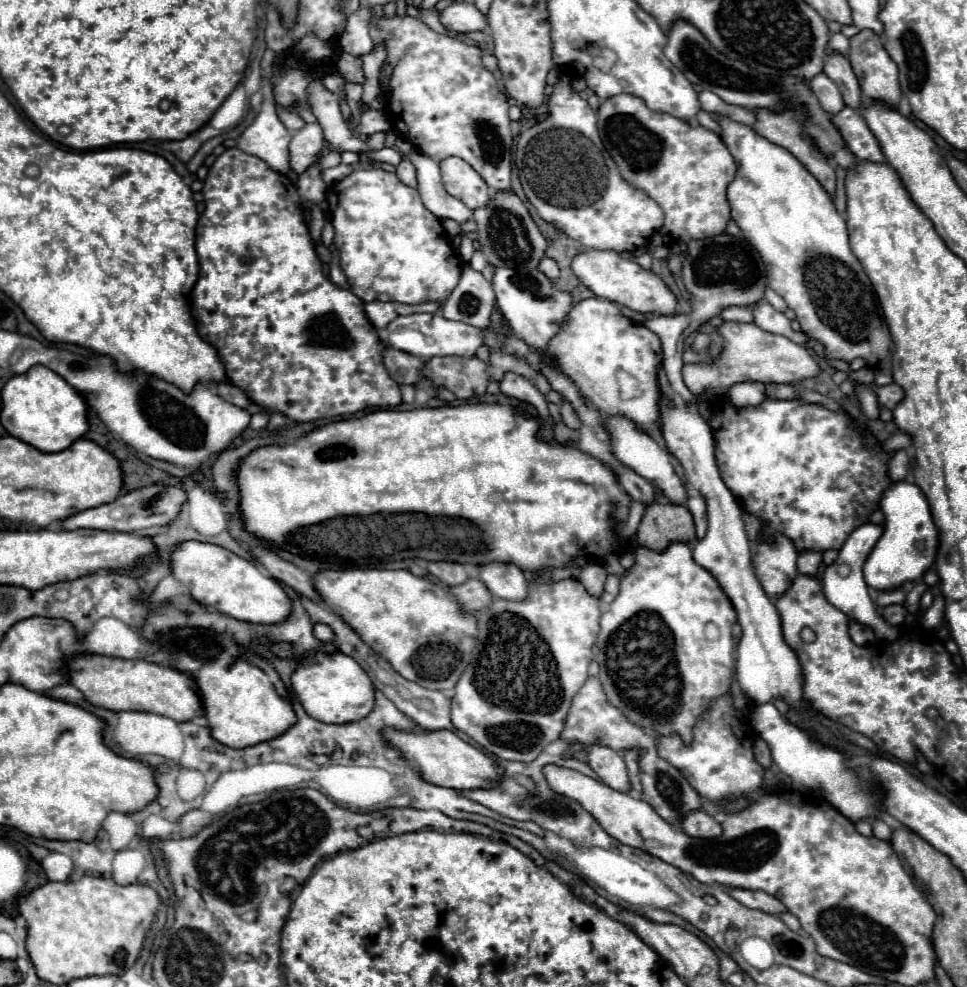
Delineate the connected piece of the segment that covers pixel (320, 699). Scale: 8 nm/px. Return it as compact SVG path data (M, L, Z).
M310 655L292 675L292 689L310 717L322 723L352 723L374 709L374 685L366 671L348 655Z

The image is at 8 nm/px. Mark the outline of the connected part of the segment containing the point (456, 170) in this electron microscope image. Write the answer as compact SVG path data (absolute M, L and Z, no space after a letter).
M446 157L440 163L440 169L442 169L442 183L444 183L446 191L452 197L460 199L466 207L476 209L476 207L484 207L484 203L488 203L490 189L486 185L486 181L464 159Z

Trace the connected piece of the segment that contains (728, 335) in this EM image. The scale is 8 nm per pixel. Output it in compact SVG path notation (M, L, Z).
M724 323L718 327L724 337L723 350L711 364L685 364L684 383L692 393L704 393L708 389L710 395L726 395L728 387L736 383L736 379L756 379L762 383L794 383L808 377L816 377L820 373L818 361L808 353L804 345L790 341L784 335L774 335L762 331L754 323Z

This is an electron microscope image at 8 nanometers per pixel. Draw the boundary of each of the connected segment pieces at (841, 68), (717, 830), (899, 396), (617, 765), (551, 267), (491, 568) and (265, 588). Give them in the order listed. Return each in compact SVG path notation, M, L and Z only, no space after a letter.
M830 51L828 57L826 57L826 63L824 63L824 73L840 87L840 93L842 93L844 103L848 107L860 109L864 105L858 79L856 79L856 75L852 71L852 65L846 59L846 55Z
M690 811L680 823L680 829L690 837L700 839L714 839L722 833L722 825L704 811Z
M896 383L878 387L876 393L878 393L880 405L882 405L882 407L888 407L888 409L894 409L894 407L904 399L904 389L902 389L900 385L896 385Z
M594 743L586 747L588 765L596 771L596 775L616 791L628 791L628 769L620 751L614 751L606 745Z
M546 257L546 259L540 261L538 269L540 269L550 281L556 281L556 279L558 279L558 267L556 267L556 261L552 261L552 259Z
M490 563L488 567L480 567L480 579L488 587L488 591L496 599L508 599L508 601L522 601L528 597L528 579L516 565L506 565L506 563Z
M186 541L172 553L172 573L190 587L190 593L198 603L208 607L214 605L218 613L234 617L238 621L274 625L286 621L292 613L292 599L276 579L266 575L264 569L260 569L252 561L234 555L224 547Z

